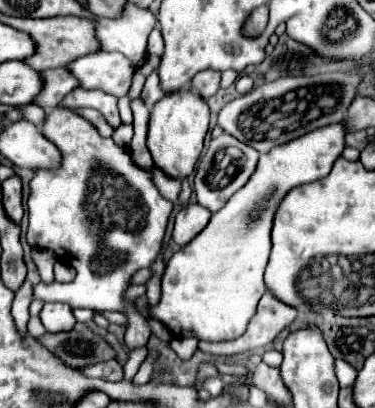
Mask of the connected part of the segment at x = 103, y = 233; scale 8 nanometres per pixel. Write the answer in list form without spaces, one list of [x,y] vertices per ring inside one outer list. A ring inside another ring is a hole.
[[[51,108],[41,132],[61,150],[63,164],[55,172],[35,172],[29,184],[27,242],[31,246],[51,248],[61,262],[75,268],[77,276],[71,283],[53,281],[33,286],[33,298],[65,302],[73,308],[123,312],[129,318],[125,332],[129,352],[145,346],[151,332],[165,342],[171,340],[173,334],[163,324],[135,312],[133,302],[123,300],[123,292],[133,272],[149,268],[159,254],[173,204],[159,194],[151,172],[139,168],[125,148],[117,146],[113,138],[103,138],[89,120],[71,108]]]

